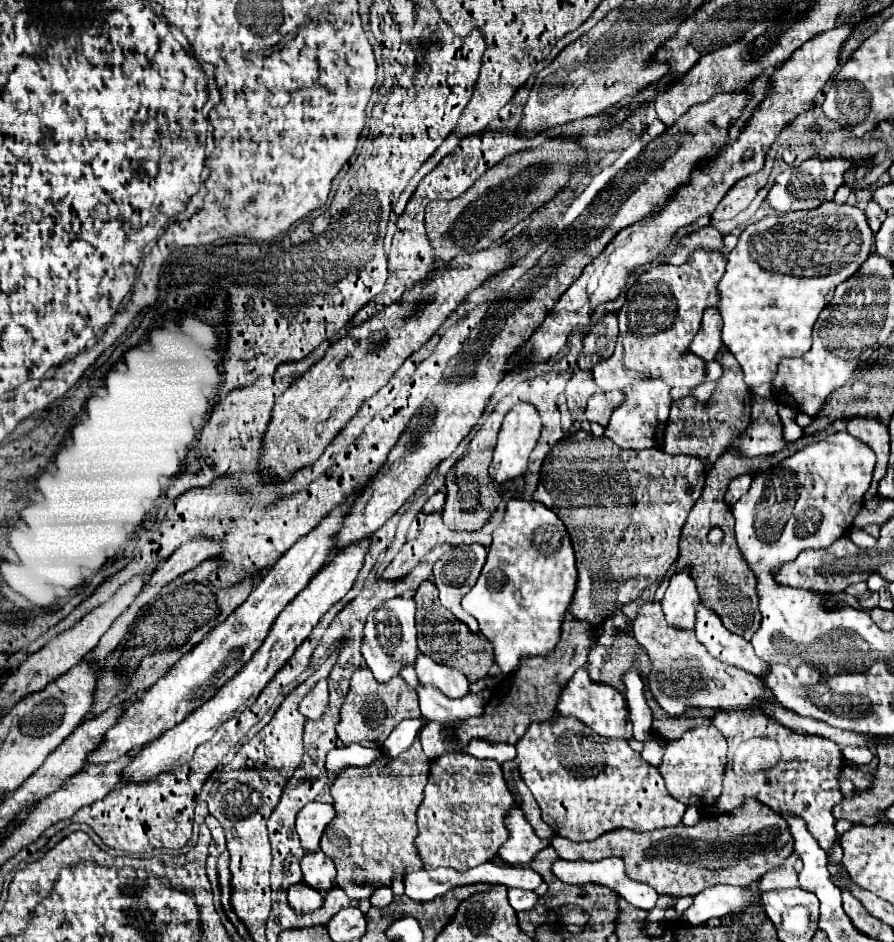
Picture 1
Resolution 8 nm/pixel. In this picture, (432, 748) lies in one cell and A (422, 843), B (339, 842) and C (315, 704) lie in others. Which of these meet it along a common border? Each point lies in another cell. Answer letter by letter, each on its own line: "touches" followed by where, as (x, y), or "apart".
A: touches (442, 754)
B: touches (422, 750)
C: apart

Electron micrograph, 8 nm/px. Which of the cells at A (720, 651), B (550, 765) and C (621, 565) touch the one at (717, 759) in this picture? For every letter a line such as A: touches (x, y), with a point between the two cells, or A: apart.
A: apart
B: touches (668, 790)
C: apart

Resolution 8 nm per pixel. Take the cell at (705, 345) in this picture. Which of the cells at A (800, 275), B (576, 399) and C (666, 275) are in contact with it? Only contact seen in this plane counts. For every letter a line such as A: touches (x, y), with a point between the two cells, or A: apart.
A: touches (722, 325)
B: apart
C: touches (696, 333)

